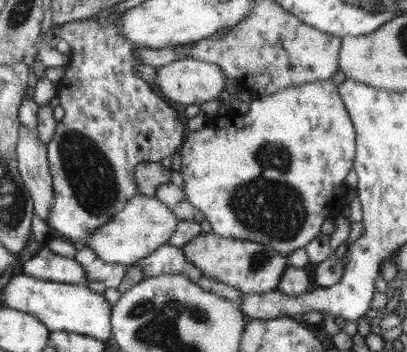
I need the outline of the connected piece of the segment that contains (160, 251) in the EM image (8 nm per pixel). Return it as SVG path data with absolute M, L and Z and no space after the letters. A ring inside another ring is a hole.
M169 243L157 247L157 250L153 250L147 258L141 258L139 262L132 265L141 267L144 278L164 274L180 274L197 283L202 276L201 269L187 261L183 249Z

